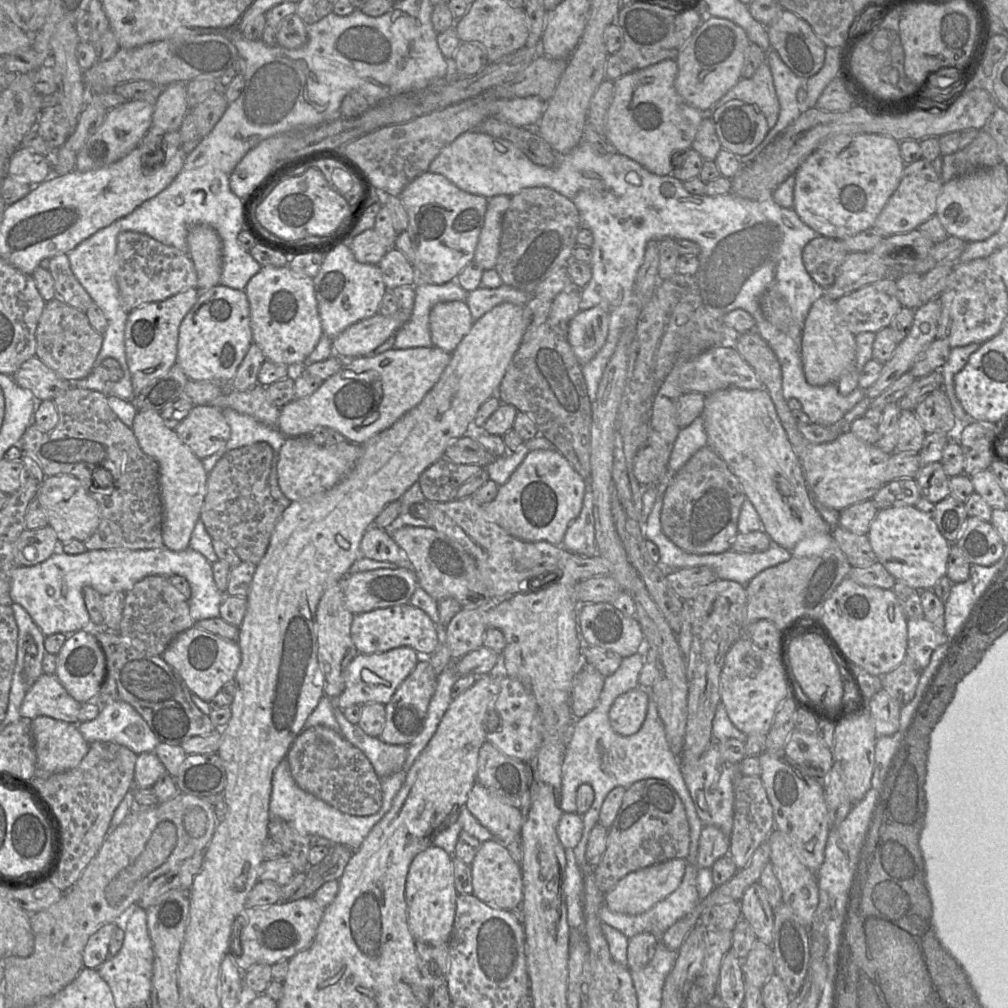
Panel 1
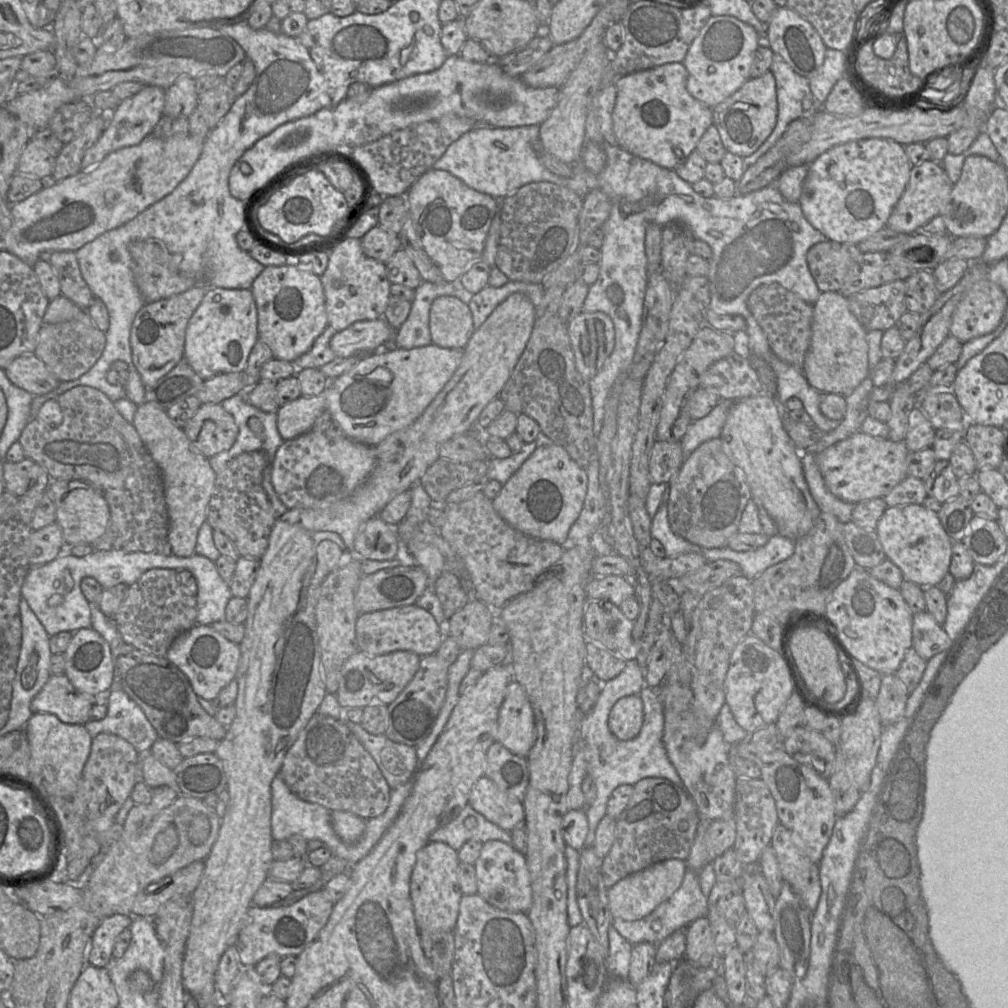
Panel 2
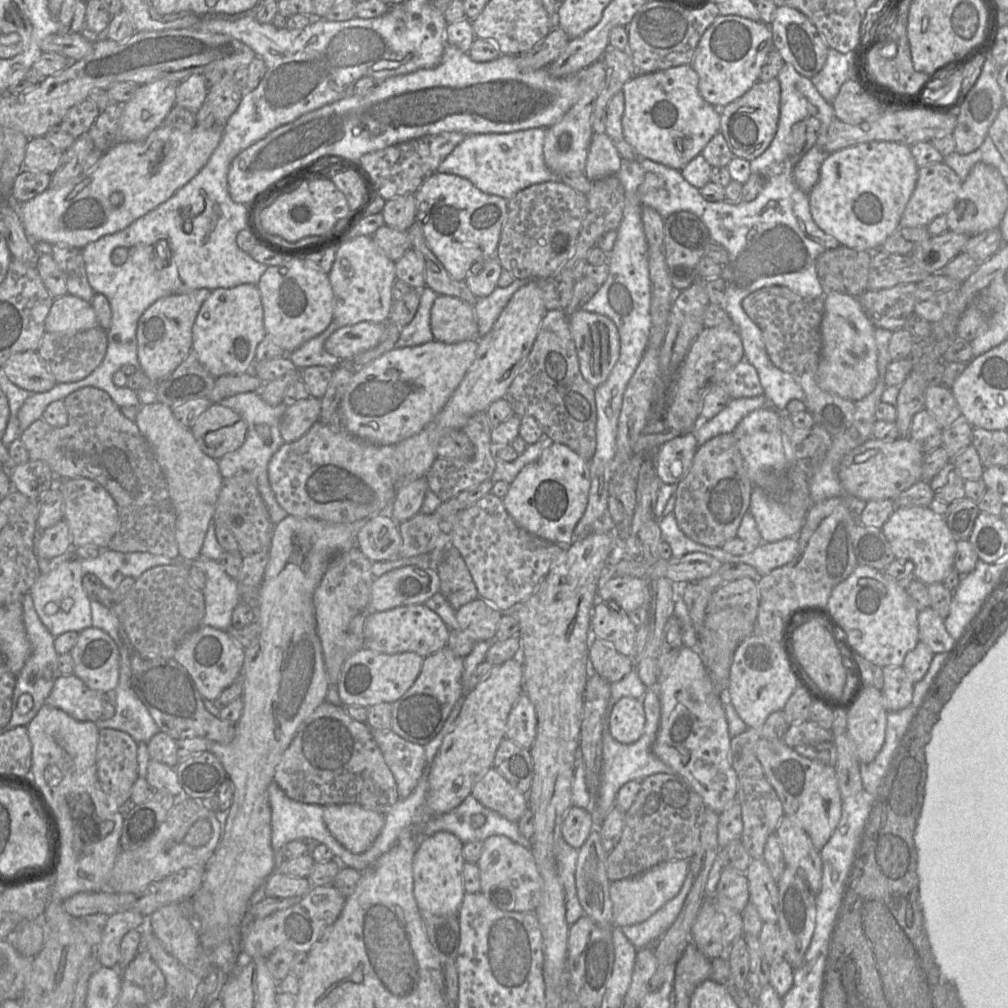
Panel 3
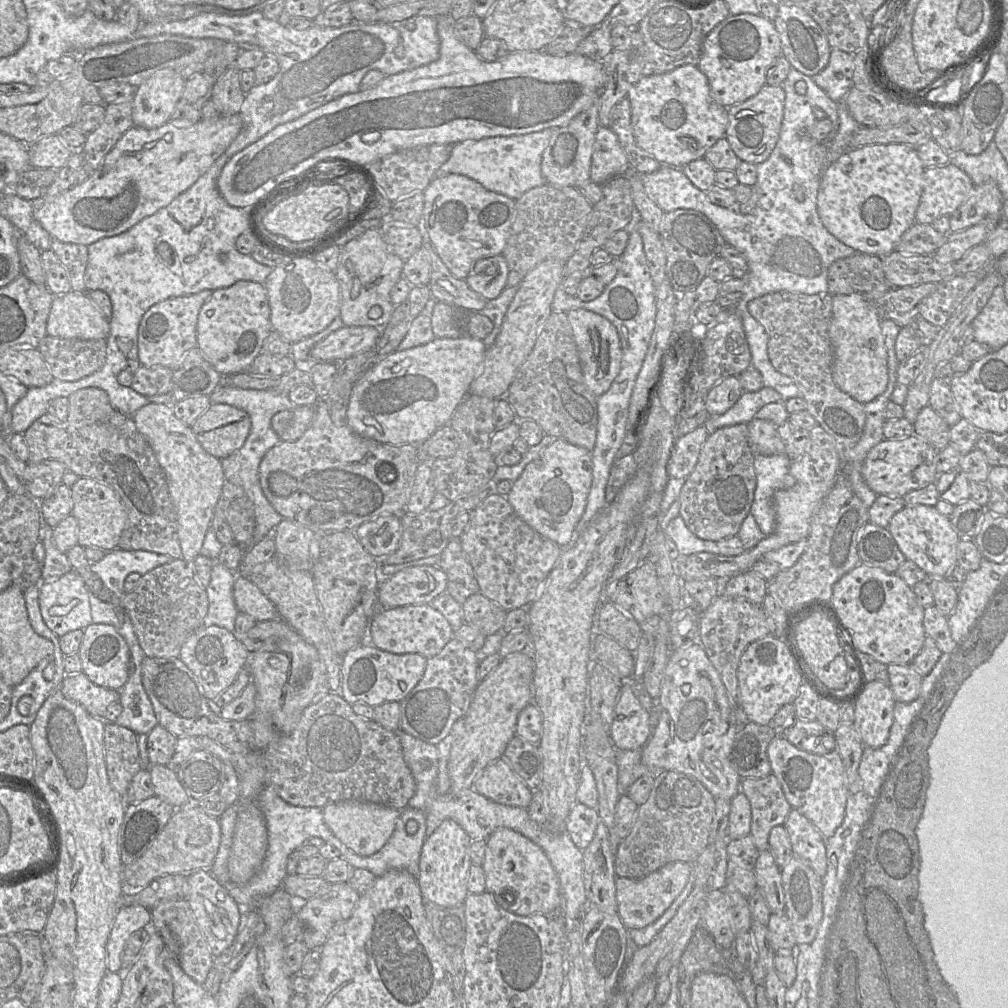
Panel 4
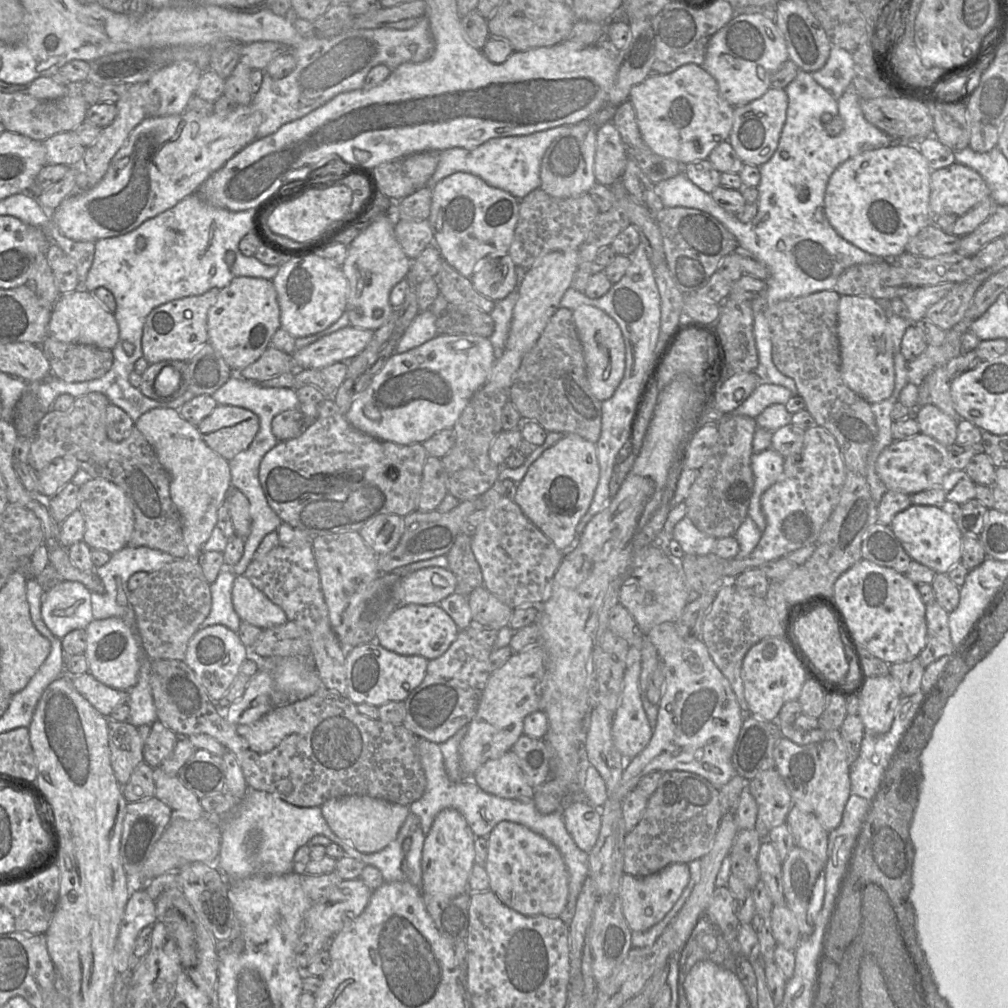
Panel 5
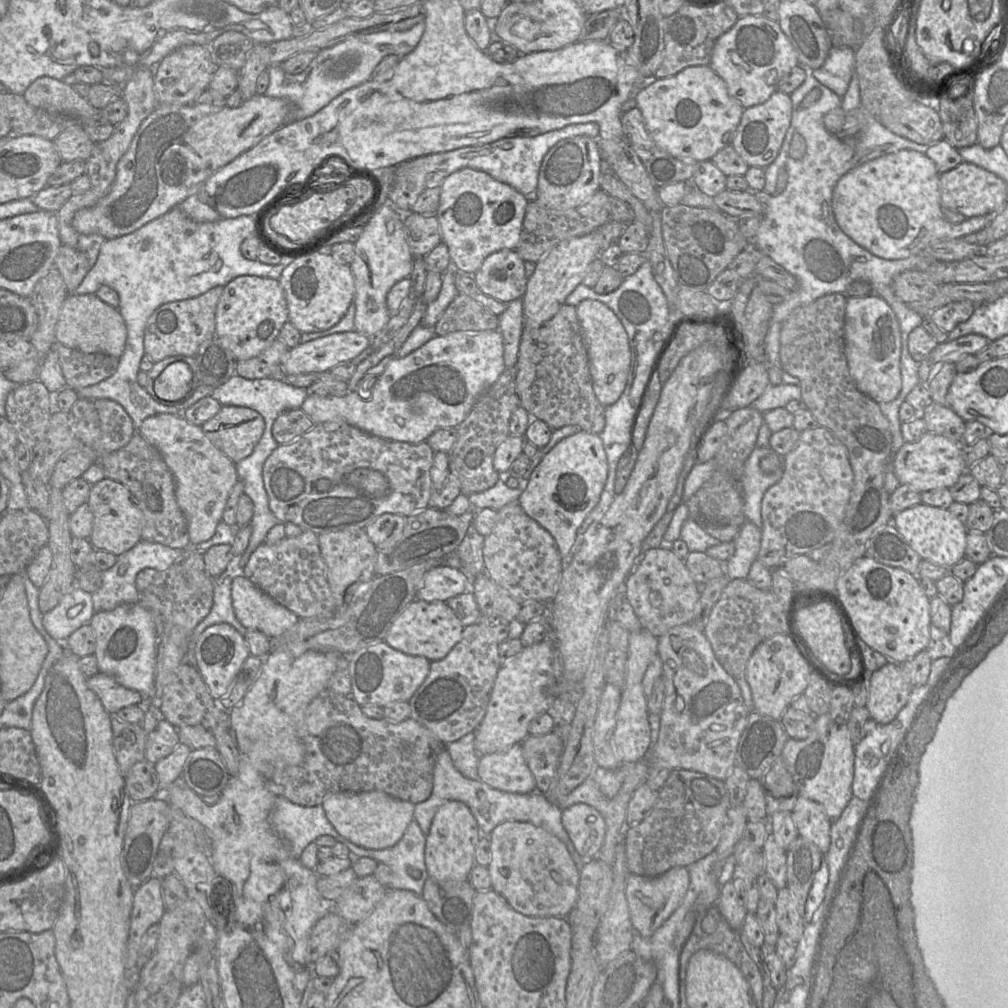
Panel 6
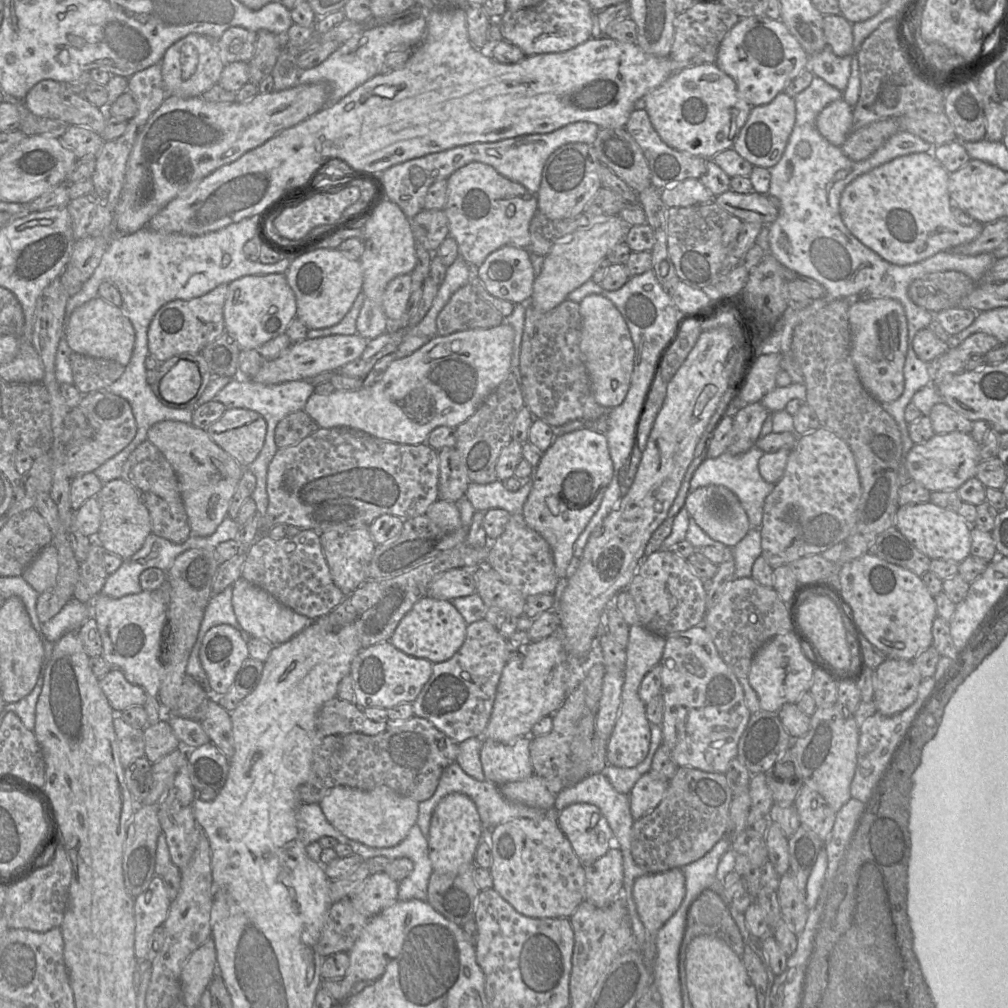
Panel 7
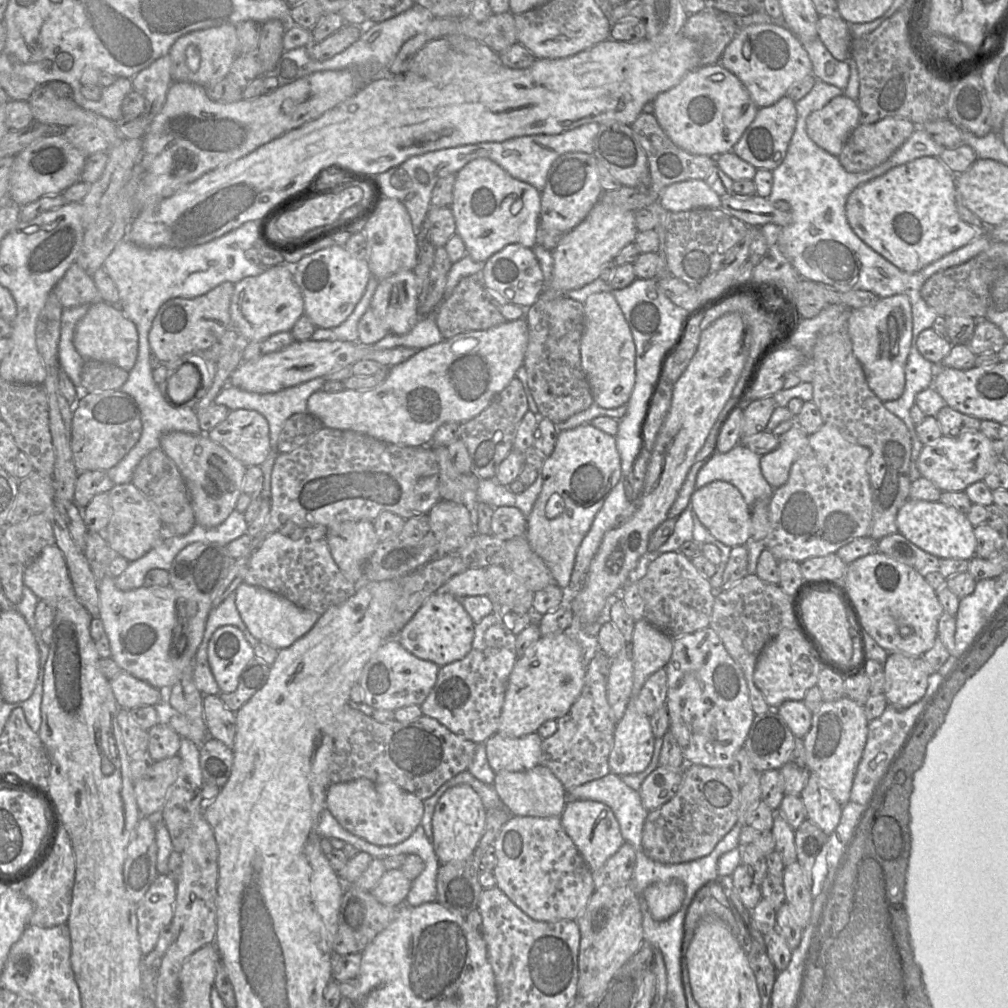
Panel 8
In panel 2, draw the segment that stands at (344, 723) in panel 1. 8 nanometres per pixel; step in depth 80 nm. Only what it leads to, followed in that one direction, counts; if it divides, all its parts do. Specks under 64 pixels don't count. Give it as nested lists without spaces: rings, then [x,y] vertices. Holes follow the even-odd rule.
[[[347,722],[347,725],[375,760],[391,789],[405,784],[412,778],[418,768],[415,747],[393,742],[385,734],[370,734],[361,724]]]

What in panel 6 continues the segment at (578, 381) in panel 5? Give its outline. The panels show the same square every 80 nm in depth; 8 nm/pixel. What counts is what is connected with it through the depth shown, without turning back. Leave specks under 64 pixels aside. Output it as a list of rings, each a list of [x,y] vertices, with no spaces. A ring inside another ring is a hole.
[[[564,303],[551,319],[537,328],[524,325],[515,366],[515,385],[521,406],[532,418],[542,420],[551,429],[576,425],[600,435],[605,426],[605,406],[593,391],[576,306]]]

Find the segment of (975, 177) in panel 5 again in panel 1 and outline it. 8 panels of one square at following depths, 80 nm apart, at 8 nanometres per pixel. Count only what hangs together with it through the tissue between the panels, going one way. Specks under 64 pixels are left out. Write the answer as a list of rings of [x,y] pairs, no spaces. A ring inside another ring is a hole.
[[[919,159],[904,168],[901,181],[890,196],[882,211],[877,216],[872,229],[882,237],[903,234],[917,229],[930,217],[936,215],[936,203],[943,182],[932,163],[926,159]]]

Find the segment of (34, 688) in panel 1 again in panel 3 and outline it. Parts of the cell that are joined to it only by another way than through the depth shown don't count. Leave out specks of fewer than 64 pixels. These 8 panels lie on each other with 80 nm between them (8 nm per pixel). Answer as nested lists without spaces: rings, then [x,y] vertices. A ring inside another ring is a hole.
[[[74,674],[60,675],[45,704],[64,711],[76,720],[96,722],[106,698],[105,693],[90,689]]]

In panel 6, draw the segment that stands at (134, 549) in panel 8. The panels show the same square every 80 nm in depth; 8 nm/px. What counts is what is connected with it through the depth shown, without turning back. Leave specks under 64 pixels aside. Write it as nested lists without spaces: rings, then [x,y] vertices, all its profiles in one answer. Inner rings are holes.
[[[105,478],[93,484],[87,504],[93,514],[93,527],[88,540],[96,550],[111,552],[118,556],[141,540],[143,514],[133,502],[128,488],[120,482]]]

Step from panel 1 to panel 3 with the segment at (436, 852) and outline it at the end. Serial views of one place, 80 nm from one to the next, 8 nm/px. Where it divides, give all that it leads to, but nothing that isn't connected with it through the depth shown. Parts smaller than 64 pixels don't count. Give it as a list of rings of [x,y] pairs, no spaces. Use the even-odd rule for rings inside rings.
[[[447,831],[421,838],[413,861],[413,893],[420,912],[438,916],[458,914],[465,890],[463,887],[464,844]]]

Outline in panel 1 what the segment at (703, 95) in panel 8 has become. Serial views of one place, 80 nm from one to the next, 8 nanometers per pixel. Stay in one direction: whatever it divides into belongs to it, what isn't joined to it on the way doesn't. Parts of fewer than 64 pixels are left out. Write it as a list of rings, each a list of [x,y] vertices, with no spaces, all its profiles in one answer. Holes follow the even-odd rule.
[[[665,59],[614,80],[613,99],[606,117],[605,139],[614,150],[658,176],[671,175],[681,165],[683,158],[677,152],[692,148],[704,116],[677,93],[674,86],[677,73],[676,61]]]

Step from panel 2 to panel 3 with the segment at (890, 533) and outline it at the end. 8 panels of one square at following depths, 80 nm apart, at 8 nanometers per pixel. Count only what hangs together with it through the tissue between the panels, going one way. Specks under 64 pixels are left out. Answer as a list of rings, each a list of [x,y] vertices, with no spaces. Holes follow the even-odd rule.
[[[929,506],[897,507],[881,529],[896,559],[913,563],[915,579],[927,585],[942,582],[954,568],[957,541],[946,523],[945,515],[934,512]]]

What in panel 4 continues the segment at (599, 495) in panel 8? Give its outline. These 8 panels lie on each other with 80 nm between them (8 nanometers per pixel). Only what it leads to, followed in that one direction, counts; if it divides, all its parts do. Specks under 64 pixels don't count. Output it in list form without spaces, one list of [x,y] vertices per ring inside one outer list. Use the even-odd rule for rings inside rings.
[[[556,439],[530,462],[506,496],[517,515],[542,536],[566,546],[582,517],[592,484],[592,452]]]

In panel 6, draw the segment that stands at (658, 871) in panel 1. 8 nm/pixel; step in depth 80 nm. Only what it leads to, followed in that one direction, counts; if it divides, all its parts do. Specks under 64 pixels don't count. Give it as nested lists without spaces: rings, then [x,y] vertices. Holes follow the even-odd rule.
[[[676,866],[655,877],[630,873],[626,882],[625,894],[634,932],[642,937],[650,937],[679,906],[688,885],[689,872],[687,867]]]

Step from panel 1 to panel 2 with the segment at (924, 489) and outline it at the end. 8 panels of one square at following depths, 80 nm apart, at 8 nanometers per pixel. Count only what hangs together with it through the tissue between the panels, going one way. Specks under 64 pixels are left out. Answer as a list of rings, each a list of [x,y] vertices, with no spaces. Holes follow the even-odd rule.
[[[938,460],[932,473],[924,480],[927,495],[944,503],[959,495],[959,478],[949,460]]]

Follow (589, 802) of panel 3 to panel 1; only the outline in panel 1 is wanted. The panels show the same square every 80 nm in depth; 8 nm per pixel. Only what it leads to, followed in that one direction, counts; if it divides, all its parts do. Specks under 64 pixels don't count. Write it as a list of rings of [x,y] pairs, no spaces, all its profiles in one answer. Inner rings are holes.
[[[644,651],[622,658],[619,668],[605,678],[597,706],[587,715],[575,719],[571,734],[567,738],[562,765],[562,801],[564,813],[577,812],[577,790],[582,784],[589,784],[594,790],[594,801],[583,815],[583,833],[580,842],[573,849],[582,875],[589,870],[586,860],[587,843],[591,830],[599,822],[602,804],[615,787],[628,788],[637,781],[656,778],[668,782],[681,798],[690,827],[690,849],[686,863],[697,865],[698,844],[703,823],[697,815],[694,803],[681,772],[679,756],[674,755],[668,745],[664,724],[659,716],[657,704],[650,696],[645,721],[634,735],[621,736],[610,725],[609,711],[615,699],[623,693],[639,687],[639,674],[644,664]]]

